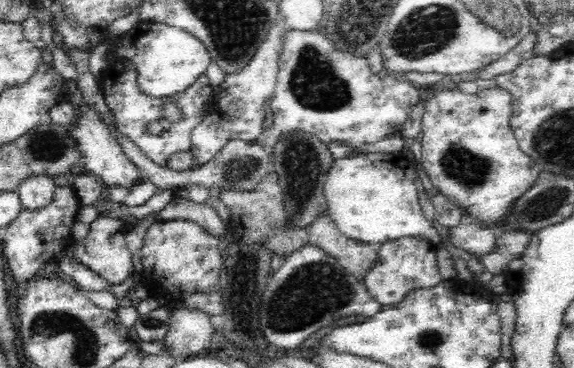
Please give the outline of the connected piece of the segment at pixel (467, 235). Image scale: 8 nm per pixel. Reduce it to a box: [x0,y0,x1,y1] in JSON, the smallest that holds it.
[449,223,498,255]

